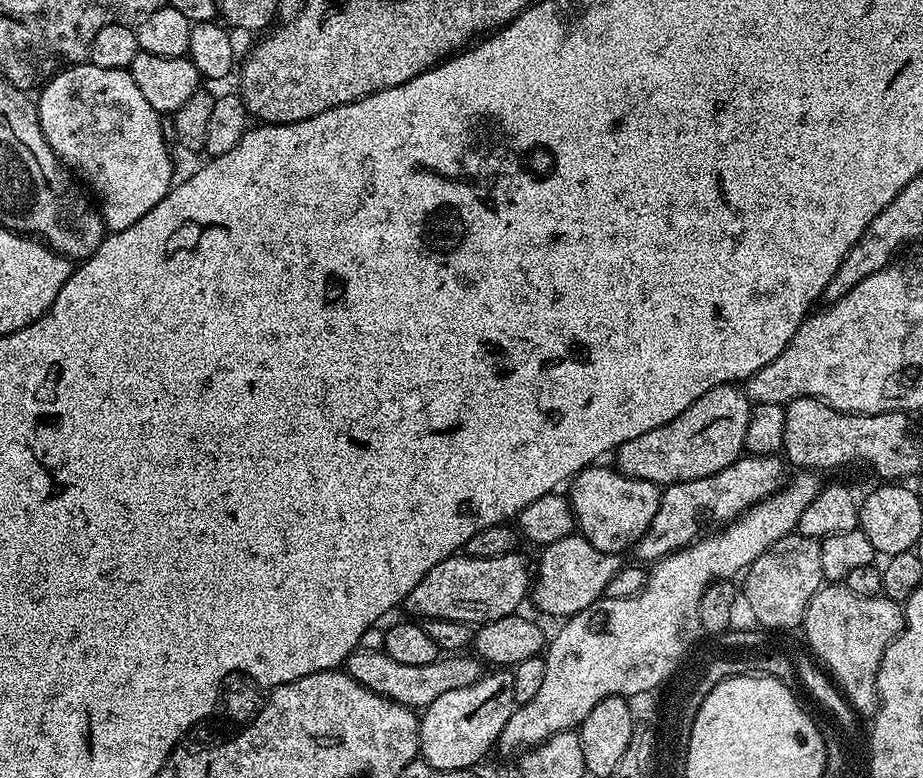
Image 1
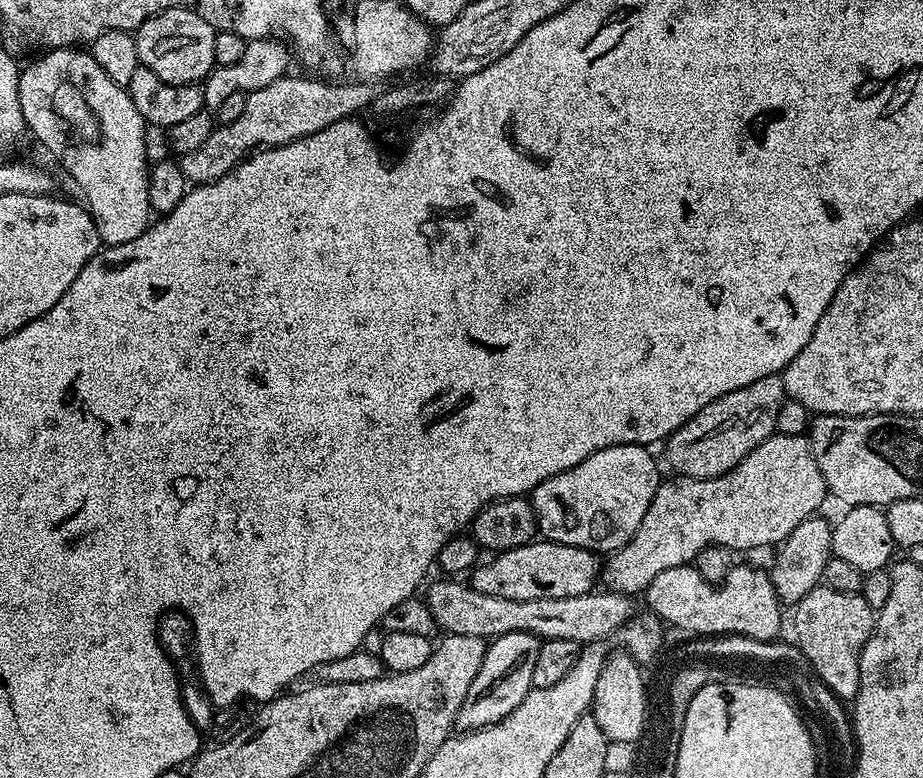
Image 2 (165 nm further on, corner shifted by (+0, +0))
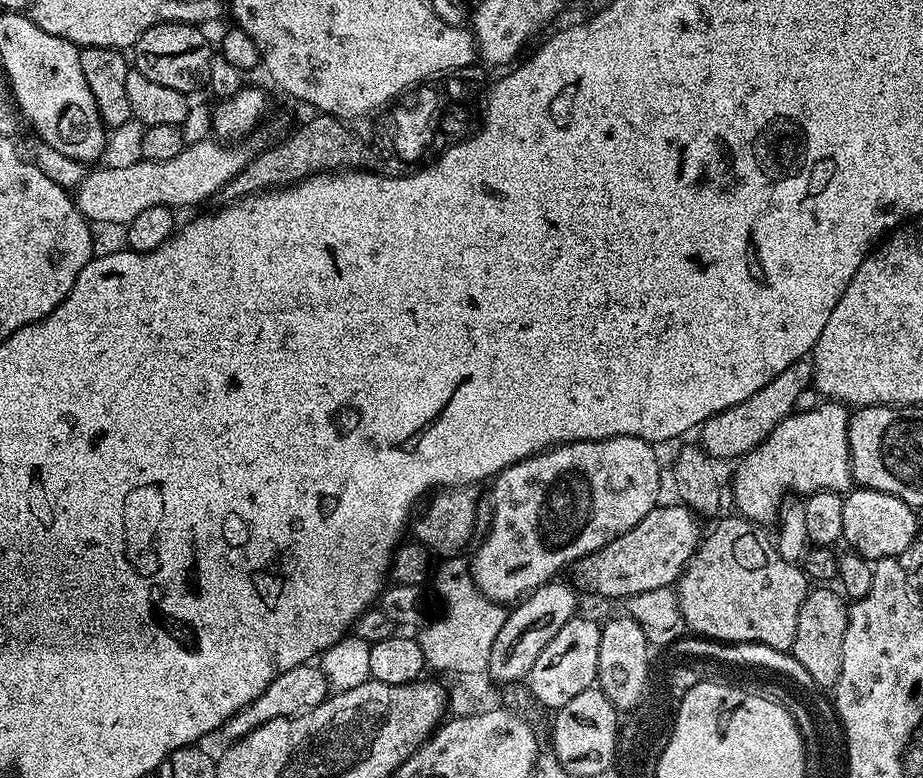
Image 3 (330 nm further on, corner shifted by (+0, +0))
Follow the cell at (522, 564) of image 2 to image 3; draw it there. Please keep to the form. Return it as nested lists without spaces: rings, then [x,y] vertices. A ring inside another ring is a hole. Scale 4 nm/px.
[[[679,502],[671,503],[665,508],[652,508],[634,530],[626,530],[626,534],[614,538],[606,547],[594,550],[571,565],[575,587],[620,602],[627,601],[629,596],[646,594],[646,590],[672,588],[700,547],[702,531],[695,512]]]

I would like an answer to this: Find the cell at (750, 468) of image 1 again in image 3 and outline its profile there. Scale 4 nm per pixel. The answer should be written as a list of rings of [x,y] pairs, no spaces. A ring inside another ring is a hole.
[[[821,402],[814,410],[793,411],[751,452],[735,465],[736,468],[736,508],[735,511],[745,520],[768,526],[772,519],[777,519],[781,511],[780,499],[787,492],[797,492],[800,498],[813,496],[815,492],[847,493],[853,487],[852,463],[848,449],[848,418],[850,412],[843,404]]]

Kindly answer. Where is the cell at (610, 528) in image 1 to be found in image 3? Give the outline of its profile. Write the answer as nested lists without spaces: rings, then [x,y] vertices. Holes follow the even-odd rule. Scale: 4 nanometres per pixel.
[[[615,436],[609,440],[557,444],[547,452],[503,468],[490,484],[492,523],[475,549],[476,557],[470,560],[473,580],[482,594],[499,604],[511,605],[559,577],[556,575],[564,567],[565,571],[583,556],[626,534],[626,530],[634,530],[659,501],[660,460],[656,452],[647,440]]]

